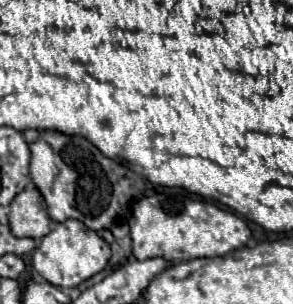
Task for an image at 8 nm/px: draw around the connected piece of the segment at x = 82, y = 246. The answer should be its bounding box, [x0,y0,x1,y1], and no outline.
[31,220,111,288]

